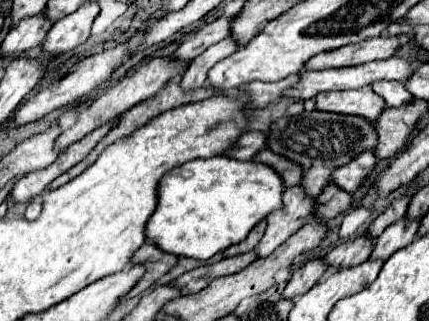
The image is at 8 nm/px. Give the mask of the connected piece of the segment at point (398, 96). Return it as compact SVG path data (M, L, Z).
M381 80L377 84L371 84L373 90L387 102L387 106L401 106L401 104L409 104L409 100L413 100L413 96L409 96L407 88L403 82L387 82Z

